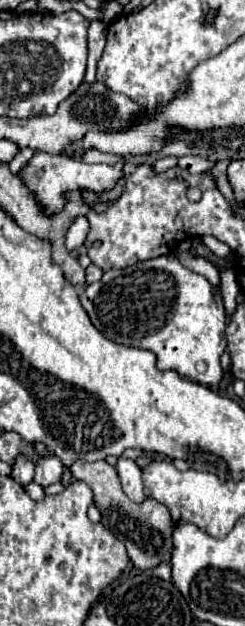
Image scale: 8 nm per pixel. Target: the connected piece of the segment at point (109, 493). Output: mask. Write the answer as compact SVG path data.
M77 459L71 465L71 475L77 481L83 481L91 487L95 495L95 503L103 515L103 525L127 547L127 553L137 569L153 569L159 563L165 563L171 555L171 531L173 531L173 519L165 505L157 503L155 499L145 499L145 503L135 505L123 495L119 477L115 467L111 467L107 461L81 461Z

